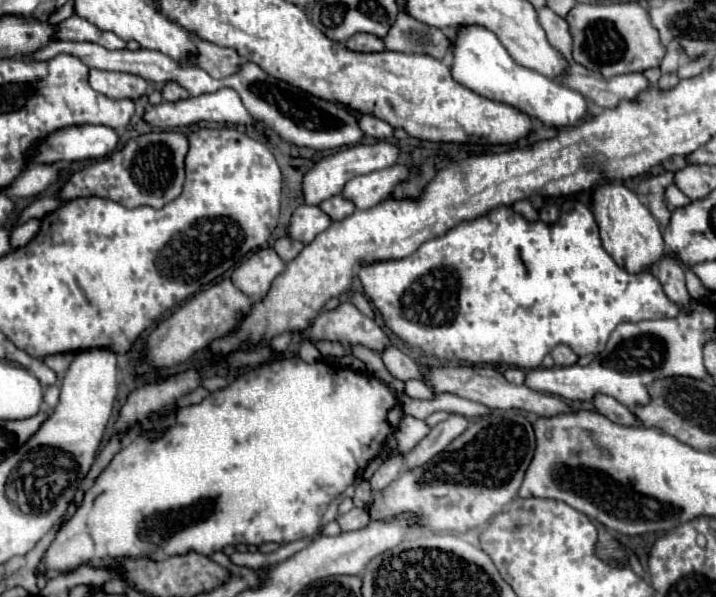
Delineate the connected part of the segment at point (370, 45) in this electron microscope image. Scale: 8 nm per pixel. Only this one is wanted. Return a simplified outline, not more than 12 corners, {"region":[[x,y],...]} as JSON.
{"region":[[354,34],[346,48],[352,52],[382,52],[374,34]]}

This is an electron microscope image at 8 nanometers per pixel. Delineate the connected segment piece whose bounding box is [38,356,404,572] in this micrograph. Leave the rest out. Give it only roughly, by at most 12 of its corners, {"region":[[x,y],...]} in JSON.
{"region":[[274,360],[142,430],[38,570],[316,534],[402,422]]}

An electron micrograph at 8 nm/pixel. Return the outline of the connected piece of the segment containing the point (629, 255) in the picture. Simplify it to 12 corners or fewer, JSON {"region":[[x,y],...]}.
{"region":[[622,182],[598,184],[592,212],[618,266],[662,258],[658,220]]}

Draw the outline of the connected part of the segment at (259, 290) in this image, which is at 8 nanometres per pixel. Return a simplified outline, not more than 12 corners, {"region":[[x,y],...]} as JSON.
{"region":[[274,248],[256,250],[232,272],[252,302],[266,298],[286,264]]}

